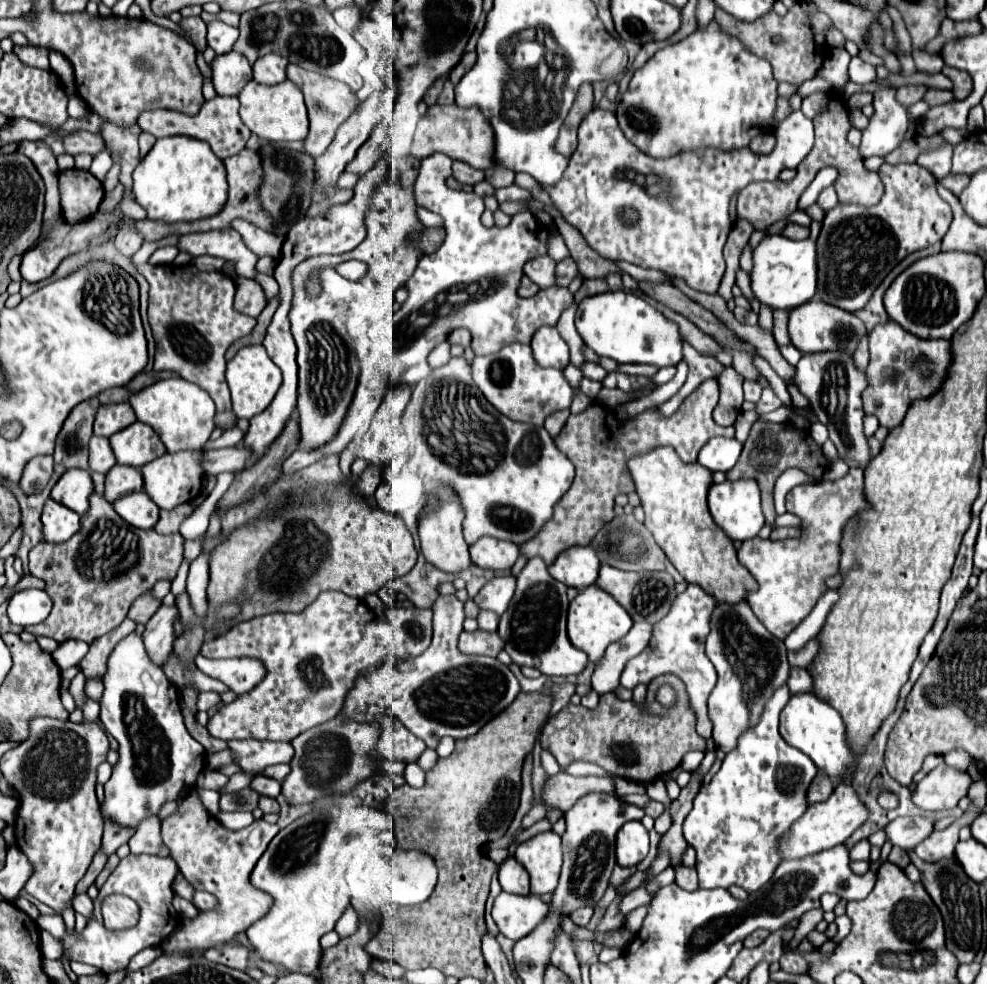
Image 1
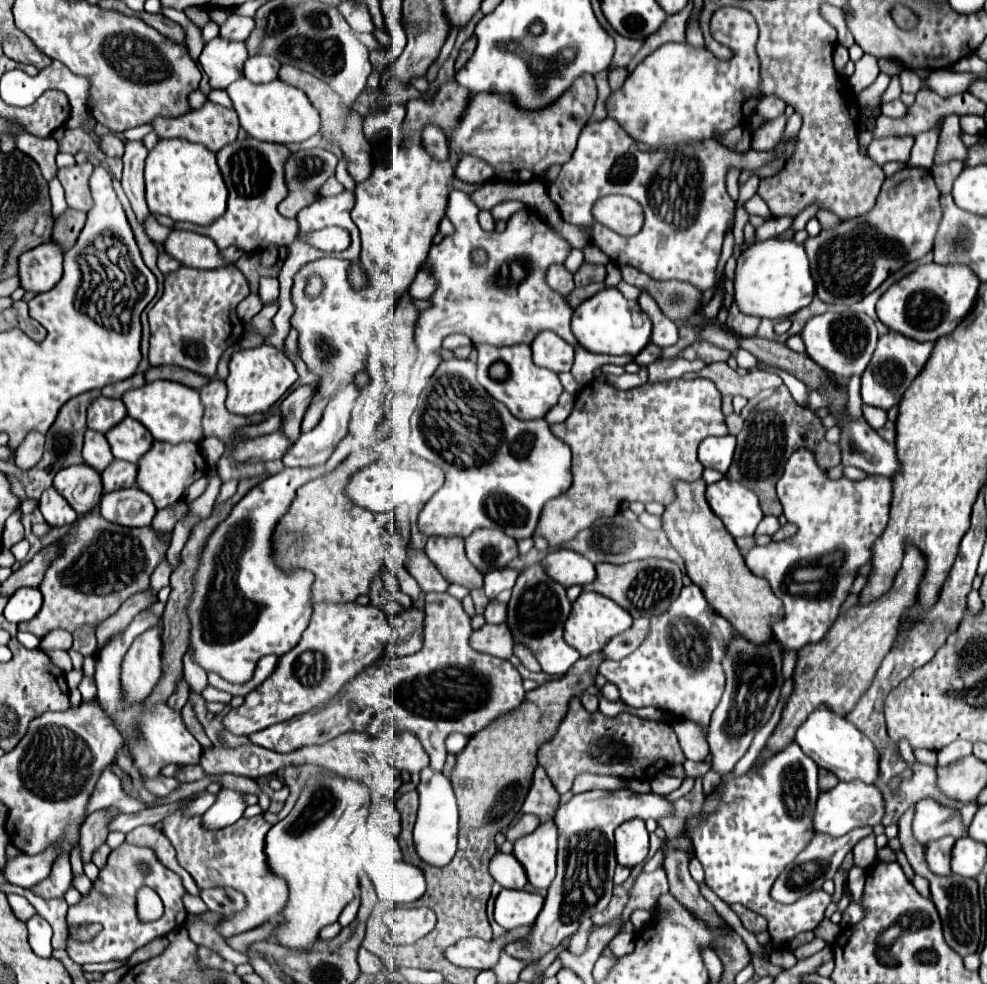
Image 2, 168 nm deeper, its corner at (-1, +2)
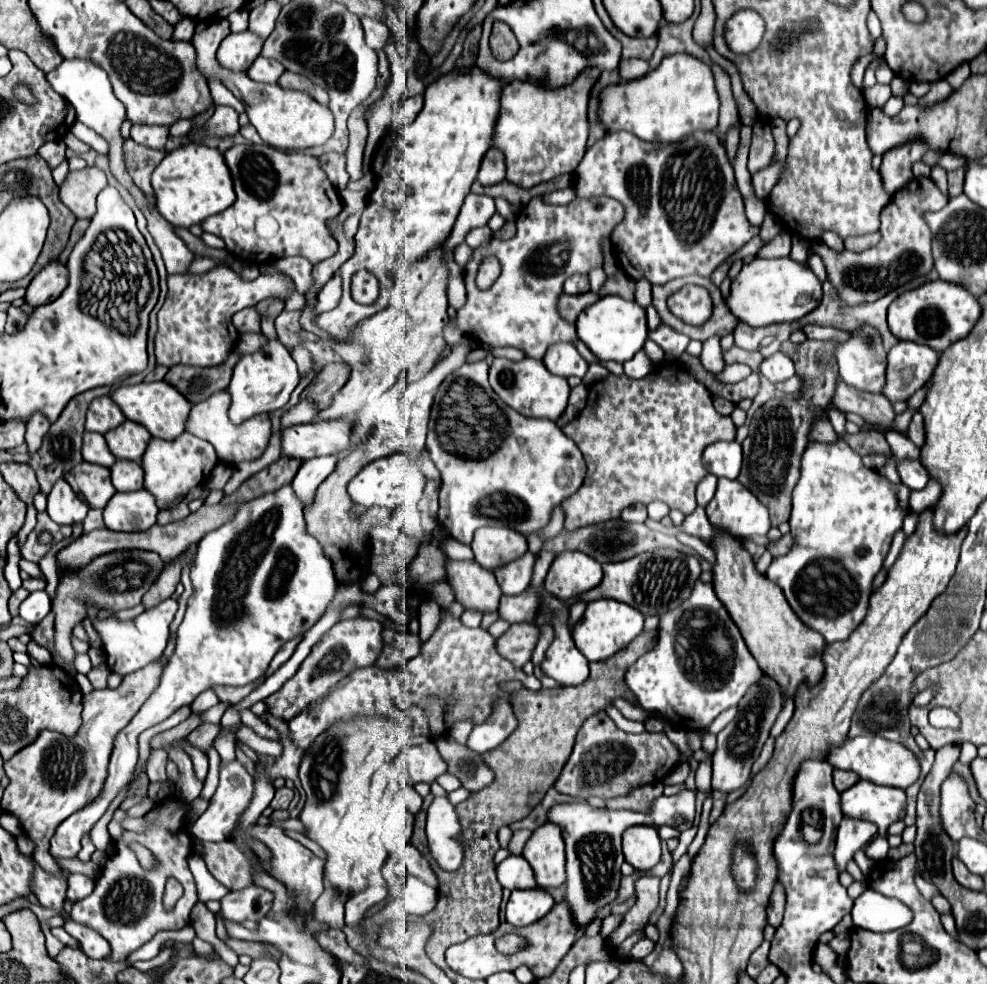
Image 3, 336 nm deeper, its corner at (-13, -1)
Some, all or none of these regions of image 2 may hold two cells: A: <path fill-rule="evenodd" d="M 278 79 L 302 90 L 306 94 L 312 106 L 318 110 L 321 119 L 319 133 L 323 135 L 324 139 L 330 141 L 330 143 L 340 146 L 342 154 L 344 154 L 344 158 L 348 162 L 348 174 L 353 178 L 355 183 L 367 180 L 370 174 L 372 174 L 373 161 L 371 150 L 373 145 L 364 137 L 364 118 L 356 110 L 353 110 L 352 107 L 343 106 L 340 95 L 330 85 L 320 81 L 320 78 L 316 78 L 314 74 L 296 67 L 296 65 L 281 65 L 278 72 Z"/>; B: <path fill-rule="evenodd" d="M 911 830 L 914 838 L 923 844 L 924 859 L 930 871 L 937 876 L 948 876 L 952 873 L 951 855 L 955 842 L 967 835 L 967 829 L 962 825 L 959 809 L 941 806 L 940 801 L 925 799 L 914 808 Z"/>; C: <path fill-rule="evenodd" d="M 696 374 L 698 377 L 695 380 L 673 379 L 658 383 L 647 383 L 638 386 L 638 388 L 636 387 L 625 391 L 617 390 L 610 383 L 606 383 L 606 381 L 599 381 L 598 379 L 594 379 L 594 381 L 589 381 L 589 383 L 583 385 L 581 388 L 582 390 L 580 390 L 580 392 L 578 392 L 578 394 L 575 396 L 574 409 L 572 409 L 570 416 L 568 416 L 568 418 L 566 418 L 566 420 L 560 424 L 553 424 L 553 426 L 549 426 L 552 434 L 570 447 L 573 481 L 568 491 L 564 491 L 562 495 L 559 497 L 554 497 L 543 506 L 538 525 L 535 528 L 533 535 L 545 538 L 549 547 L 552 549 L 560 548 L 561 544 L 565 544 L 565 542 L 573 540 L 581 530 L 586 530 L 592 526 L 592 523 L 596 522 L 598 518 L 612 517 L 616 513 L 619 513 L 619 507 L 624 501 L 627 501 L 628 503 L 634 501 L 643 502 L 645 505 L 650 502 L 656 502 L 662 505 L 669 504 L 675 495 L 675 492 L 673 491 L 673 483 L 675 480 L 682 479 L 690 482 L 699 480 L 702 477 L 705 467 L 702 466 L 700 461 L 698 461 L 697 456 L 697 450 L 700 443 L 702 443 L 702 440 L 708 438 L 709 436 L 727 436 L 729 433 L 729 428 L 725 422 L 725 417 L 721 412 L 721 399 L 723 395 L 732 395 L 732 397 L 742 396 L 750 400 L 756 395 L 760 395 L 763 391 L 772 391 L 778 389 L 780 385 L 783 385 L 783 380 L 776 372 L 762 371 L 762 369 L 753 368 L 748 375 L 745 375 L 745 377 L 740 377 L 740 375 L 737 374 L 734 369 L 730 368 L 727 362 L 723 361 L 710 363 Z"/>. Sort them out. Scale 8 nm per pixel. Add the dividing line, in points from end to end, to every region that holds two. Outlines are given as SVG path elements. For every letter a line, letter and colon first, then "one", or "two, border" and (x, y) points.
A: one
B: two, border (956, 839), (951, 834), (943, 835), (939, 838), (931, 839), (923, 845)
C: two, border (698, 377), (710, 380), (722, 395)

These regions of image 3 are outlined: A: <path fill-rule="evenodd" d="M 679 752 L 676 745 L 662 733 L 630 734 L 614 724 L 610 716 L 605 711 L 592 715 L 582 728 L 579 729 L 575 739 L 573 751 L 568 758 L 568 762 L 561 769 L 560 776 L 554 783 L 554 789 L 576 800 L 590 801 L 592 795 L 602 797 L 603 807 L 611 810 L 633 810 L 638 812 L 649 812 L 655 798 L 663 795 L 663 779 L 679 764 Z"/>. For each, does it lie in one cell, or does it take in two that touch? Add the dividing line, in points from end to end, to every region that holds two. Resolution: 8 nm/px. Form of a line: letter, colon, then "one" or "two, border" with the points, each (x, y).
A: two, border (662, 782), (643, 784), (634, 788), (626, 795), (615, 796), (602, 801)

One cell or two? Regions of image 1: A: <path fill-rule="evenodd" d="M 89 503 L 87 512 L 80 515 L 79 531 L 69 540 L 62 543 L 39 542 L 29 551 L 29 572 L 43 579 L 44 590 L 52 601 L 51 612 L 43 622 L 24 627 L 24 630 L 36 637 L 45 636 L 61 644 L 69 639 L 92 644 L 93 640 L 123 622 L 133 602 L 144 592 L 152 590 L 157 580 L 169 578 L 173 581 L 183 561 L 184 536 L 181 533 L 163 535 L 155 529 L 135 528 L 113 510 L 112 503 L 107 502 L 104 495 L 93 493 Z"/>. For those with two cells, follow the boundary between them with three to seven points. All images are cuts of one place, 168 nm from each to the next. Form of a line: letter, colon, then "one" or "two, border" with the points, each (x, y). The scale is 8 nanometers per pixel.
A: one

